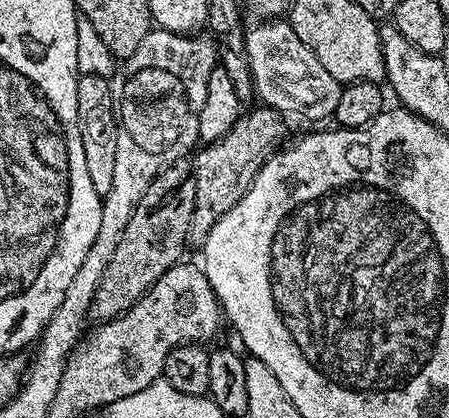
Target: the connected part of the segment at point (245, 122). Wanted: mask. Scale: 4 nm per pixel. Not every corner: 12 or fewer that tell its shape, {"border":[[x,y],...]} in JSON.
{"border":[[258,105],[193,156],[201,248],[283,146],[283,112]]}

